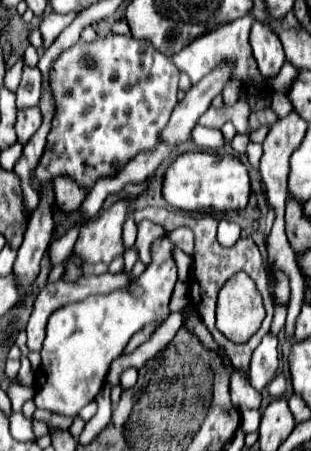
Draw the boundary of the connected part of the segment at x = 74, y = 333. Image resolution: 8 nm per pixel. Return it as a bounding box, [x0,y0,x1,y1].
[34,237,176,417]

